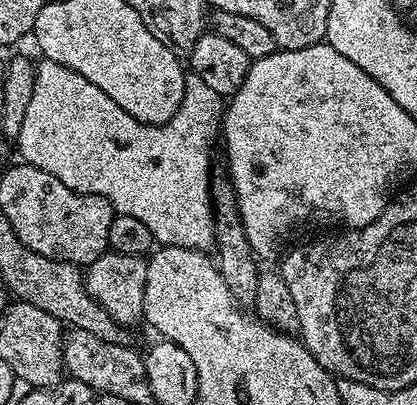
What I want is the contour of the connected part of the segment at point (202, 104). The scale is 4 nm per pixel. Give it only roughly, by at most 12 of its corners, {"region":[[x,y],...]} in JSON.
{"region":[[42,59],[25,164],[140,219],[215,244],[210,141],[223,97],[186,79],[146,125]]}

